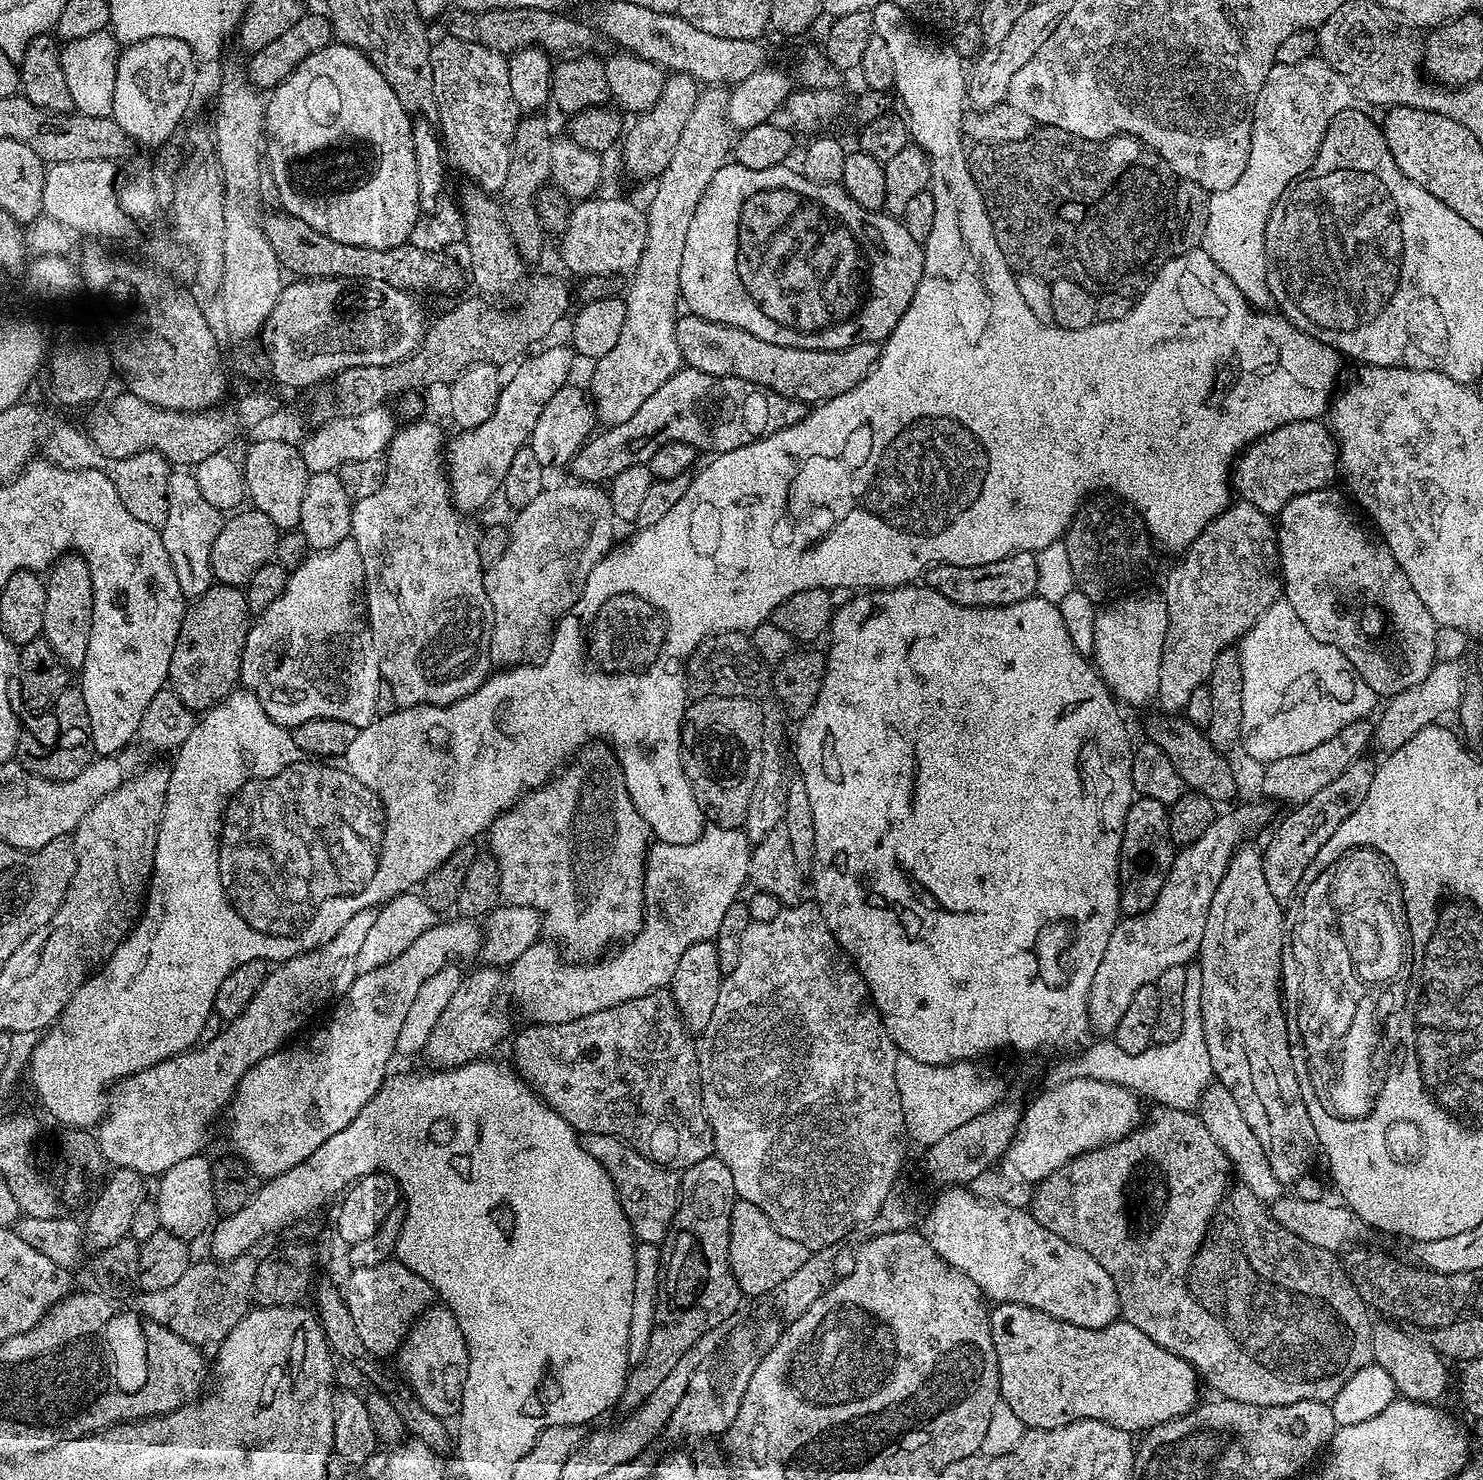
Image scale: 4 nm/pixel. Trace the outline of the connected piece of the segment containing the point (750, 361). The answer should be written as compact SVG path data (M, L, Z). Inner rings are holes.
M691 314L681 315L677 319L676 337L680 347L680 359L687 367L715 376L742 378L746 382L766 386L770 390L774 390L774 394L794 398L809 406L838 398L838 394L846 394L846 390L854 390L854 386L858 386L858 382L862 382L862 378L866 378L872 373L872 368L878 362L881 350L879 343L859 344L842 350L802 350L794 346L774 346L774 342L762 342L762 338L754 338L754 334L746 334L746 330L710 322L706 318Z

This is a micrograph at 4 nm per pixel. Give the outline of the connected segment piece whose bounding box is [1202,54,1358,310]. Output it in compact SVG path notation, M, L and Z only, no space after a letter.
M1319 55L1306 58L1293 65L1273 64L1252 111L1252 141L1250 142L1250 162L1242 170L1242 178L1226 190L1218 190L1210 195L1210 214L1206 221L1206 234L1202 245L1204 252L1242 290L1248 303L1257 310L1264 310L1273 303L1268 285L1268 255L1266 254L1266 222L1279 200L1284 199L1284 192L1295 180L1305 176L1316 160L1320 143L1328 129L1329 122L1347 108L1357 107L1358 97L1354 89Z

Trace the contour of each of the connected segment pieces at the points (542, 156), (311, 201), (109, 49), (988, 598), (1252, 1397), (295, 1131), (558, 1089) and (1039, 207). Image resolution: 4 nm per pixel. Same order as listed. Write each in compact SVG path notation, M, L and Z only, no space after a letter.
M540 114L521 115L512 139L510 170L506 170L506 182L498 193L506 230L510 230L510 238L514 242L516 252L525 262L532 262L543 254L544 239L546 239L546 233L536 209L536 197L552 179L550 156L554 134L548 129L548 124L542 117L543 115Z
M333 42L327 48L310 54L277 88L271 89L264 106L264 138L266 141L266 168L272 172L281 199L280 208L294 218L302 218L306 226L314 226L322 234L334 238L334 242L350 242L350 246L366 246L374 250L397 248L413 239L416 216L421 215L418 202L418 166L414 166L414 138L412 137L413 117L398 102L398 94L390 90L390 82L378 74L378 70L362 53L349 44Z
M111 31L89 34L87 38L67 41L61 47L62 74L70 89L72 107L84 116L102 118L112 115L114 106L114 78L118 78L118 58L122 45Z
M1015 552L998 562L986 562L986 566L954 566L939 564L929 568L922 577L929 588L938 590L950 602L958 602L971 608L997 608L1010 606L1014 602L1022 602L1026 598L1037 595L1036 588L1042 581L1042 574L1036 565L1036 557L1030 552Z
M1163 1106L1153 1109L1149 1116L1147 1113L1140 1127L1126 1138L1084 1152L1078 1158L1066 1162L1066 1166L1054 1170L1046 1179L1039 1181L1031 1193L1032 1217L1042 1226L1046 1226L1046 1230L1058 1234L1058 1238L1066 1238L1066 1242L1078 1246L1078 1250L1086 1250L1086 1254L1090 1254L1090 1258L1094 1258L1094 1262L1098 1262L1098 1266L1102 1266L1102 1270L1110 1274L1118 1290L1120 1316L1124 1321L1138 1326L1138 1330L1142 1330L1146 1338L1154 1338L1158 1346L1190 1362L1197 1377L1205 1385L1208 1383L1216 1391L1213 1393L1217 1397L1246 1402L1250 1406L1290 1406L1303 1400L1331 1402L1354 1374L1373 1363L1374 1316L1367 1302L1358 1294L1354 1282L1348 1277L1348 1269L1344 1267L1343 1259L1335 1252L1302 1242L1298 1234L1290 1234L1286 1226L1277 1222L1266 1207L1265 1201L1250 1194L1247 1186L1236 1179L1232 1164L1226 1158L1222 1146L1214 1142L1210 1130L1206 1130L1195 1111L1187 1112Z
M472 918L455 919L445 924L433 923L432 928L423 932L398 958L369 972L360 972L347 992L335 1001L324 1028L318 1029L309 1038L308 1048L285 1046L262 1058L243 1076L230 1105L232 1121L228 1124L228 1136L237 1153L232 1152L256 1176L271 1178L298 1166L298 1162L306 1162L306 1158L310 1158L310 1154L314 1154L326 1138L338 1134L338 1130L346 1130L346 1126L358 1118L358 1110L374 1098L389 1075L388 1063L396 1056L398 1033L402 1030L402 1022L406 1022L406 1014L410 1014L410 1006L414 1006L420 987L434 978L434 974L449 967L448 956L468 960L479 953L481 925Z
M661 990L658 992L651 992L650 994L642 994L642 998L634 998L633 1000L627 1000L622 1002L618 1006L610 1006L606 1010L598 1010L598 1014L586 1014L586 1018L578 1018L574 1022L562 1022L561 1024L534 1024L529 1023L528 1028L524 1028L516 1036L516 1041L512 1044L512 1057L510 1057L511 1063L514 1065L517 1072L519 1072L520 1077L523 1078L525 1082L535 1092L538 1092L542 1099L544 1099L548 1105L556 1111L558 1115L562 1118L566 1118L566 1122L570 1122L570 1126L576 1129L577 1133L580 1134L606 1134L607 1136L616 1136L620 1140L626 1141L631 1148L636 1148L647 1160L653 1160L656 1164L663 1164L665 1166L671 1166L676 1170L683 1170L694 1166L694 1162L702 1162L702 1158L713 1155L714 1145L712 1143L712 1127L708 1121L708 1115L704 1113L704 1103L702 1102L702 1078L700 1077L700 1071L698 1070L698 1044L694 1039L693 1033L689 1032L688 1028L684 1024L683 1018L680 1016L680 1011L678 1006L674 1002L671 991Z
M1049 124L1033 128L1031 134L1022 138L1022 142L1005 144L981 144L968 152L968 169L978 186L988 211L988 217L994 230L994 238L1006 258L1008 267L1026 276L1037 276L1040 280L1073 280L1078 286L1086 286L1093 294L1102 292L1139 293L1147 288L1158 274L1161 266L1170 258L1172 236L1172 198L1176 189L1176 180L1172 168L1159 154L1135 140L1132 136L1121 134L1110 140L1087 140L1070 134L1061 128Z

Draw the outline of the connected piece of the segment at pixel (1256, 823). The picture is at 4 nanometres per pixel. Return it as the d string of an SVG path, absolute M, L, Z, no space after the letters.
M1244 804L1232 812L1217 815L1202 837L1177 851L1155 903L1138 915L1123 917L1116 924L1098 962L1087 999L1088 1023L1095 1035L1102 1038L1115 1035L1135 990L1155 983L1171 966L1187 965L1199 955L1214 892L1235 850L1247 841L1244 839L1251 832L1259 830L1260 824L1267 822L1269 805L1264 804Z

